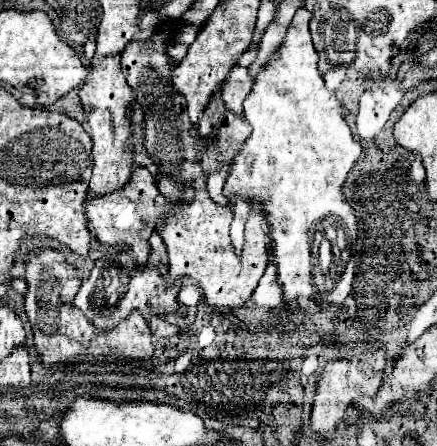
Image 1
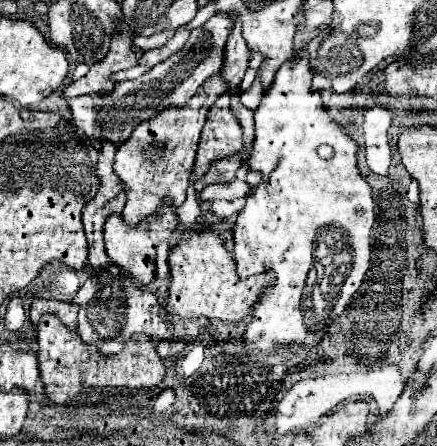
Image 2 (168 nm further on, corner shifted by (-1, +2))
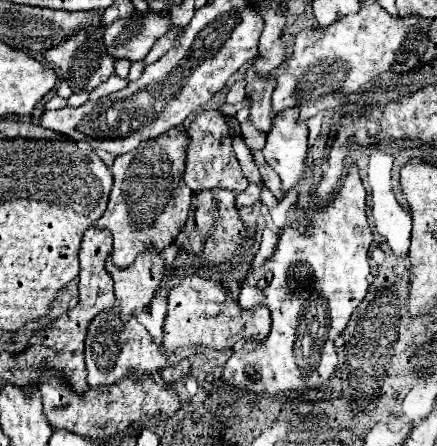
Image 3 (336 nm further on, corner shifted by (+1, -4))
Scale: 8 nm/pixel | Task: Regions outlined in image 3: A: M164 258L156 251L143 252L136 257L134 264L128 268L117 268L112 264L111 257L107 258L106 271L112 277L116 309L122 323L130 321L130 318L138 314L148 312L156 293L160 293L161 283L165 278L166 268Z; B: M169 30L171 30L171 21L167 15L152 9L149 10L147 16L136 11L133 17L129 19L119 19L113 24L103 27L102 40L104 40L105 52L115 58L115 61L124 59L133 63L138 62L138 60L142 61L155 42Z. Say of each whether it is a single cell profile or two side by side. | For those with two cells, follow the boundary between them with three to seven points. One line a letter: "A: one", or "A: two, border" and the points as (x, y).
A: one
B: one

